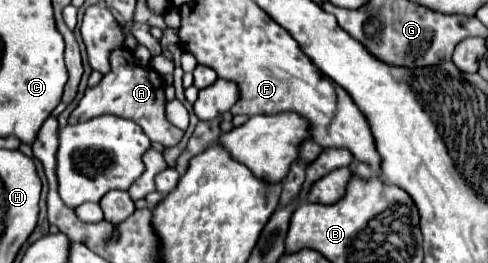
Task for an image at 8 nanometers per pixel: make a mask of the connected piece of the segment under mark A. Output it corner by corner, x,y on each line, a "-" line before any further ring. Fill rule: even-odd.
126,46
112,50
110,66
112,70
94,88
86,88
82,100
70,114
68,124
80,124
102,114
114,114
114,116
136,122
152,142
160,142
162,146
176,146
182,140
184,132
166,120
166,114
164,114
166,96
164,96
162,76
156,70
138,66
134,62
132,50
128,50

